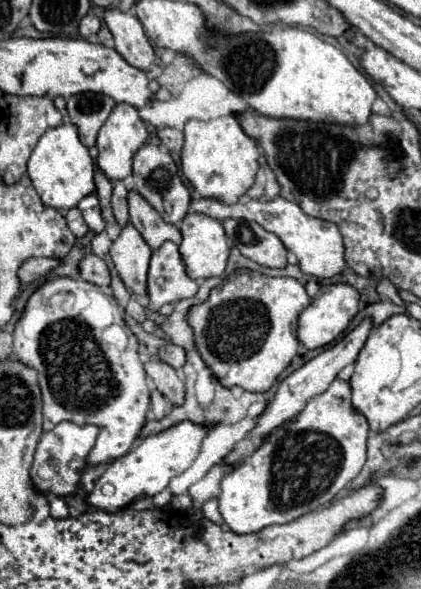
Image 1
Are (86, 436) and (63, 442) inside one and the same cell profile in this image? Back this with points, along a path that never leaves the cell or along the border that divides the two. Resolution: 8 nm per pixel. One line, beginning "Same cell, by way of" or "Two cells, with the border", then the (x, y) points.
Same cell, by way of (75, 434)

